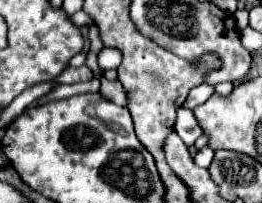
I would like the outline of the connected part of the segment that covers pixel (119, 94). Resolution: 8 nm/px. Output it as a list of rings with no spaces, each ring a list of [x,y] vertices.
[[[104,77],[100,79],[102,87],[100,87],[100,93],[104,99],[116,103],[116,105],[126,105],[126,91],[124,87],[120,85],[120,81],[106,81]]]

